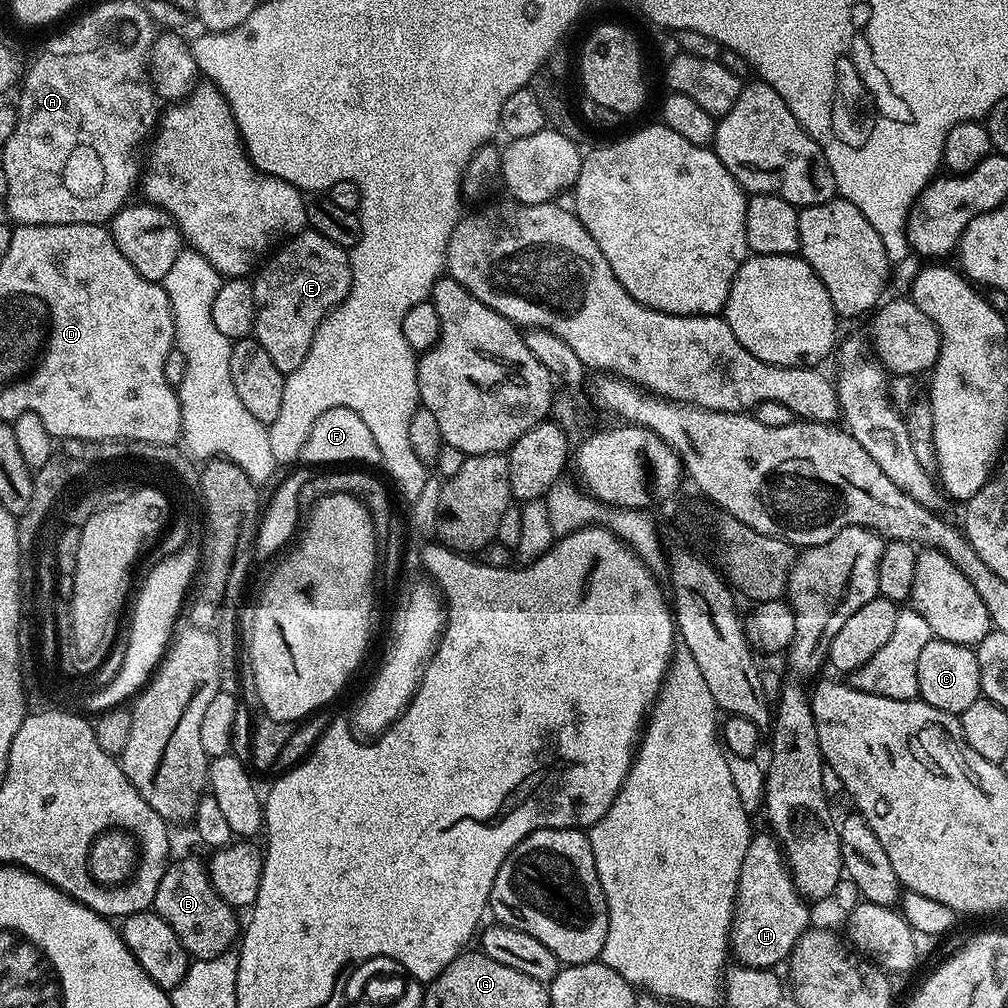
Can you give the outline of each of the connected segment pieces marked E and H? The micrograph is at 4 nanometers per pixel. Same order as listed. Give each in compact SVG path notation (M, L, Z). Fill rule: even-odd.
M305 230L288 237L259 265L252 280L256 303L254 339L262 346L262 350L266 350L266 354L270 354L270 359L280 372L287 374L302 366L302 358L306 358L320 324L348 296L354 275L354 264L348 261L348 256L349 253L330 242L330 238Z
M757 831L753 835L750 846L746 846L746 858L742 860L736 891L736 913L732 915L730 952L741 965L746 967L775 969L778 964L783 965L791 957L794 946L802 938L802 934L808 931L810 904L796 890L796 884L792 880L792 873L788 871L779 840L767 831L764 832Z

